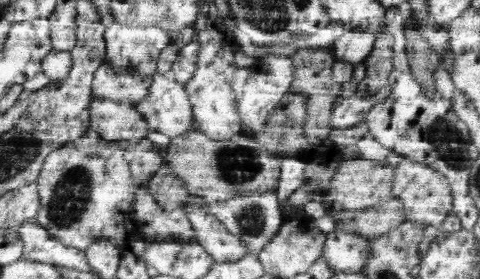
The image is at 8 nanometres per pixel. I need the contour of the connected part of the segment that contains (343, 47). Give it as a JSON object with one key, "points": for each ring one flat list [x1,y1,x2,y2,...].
{"points":[[357,30,345,31,334,44,331,45,331,53,338,62,348,62,355,66,370,54,375,37]]}

